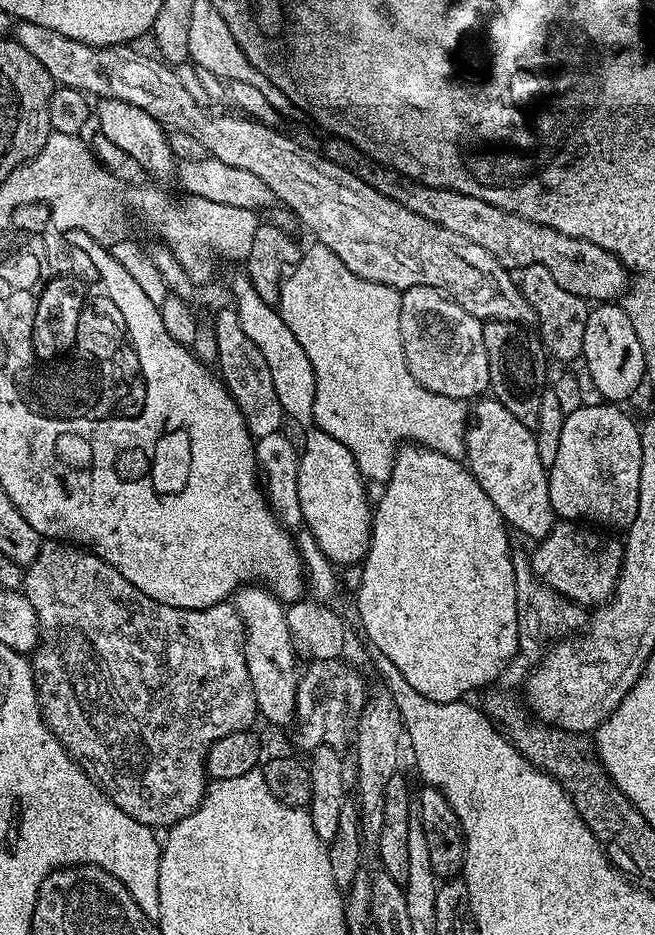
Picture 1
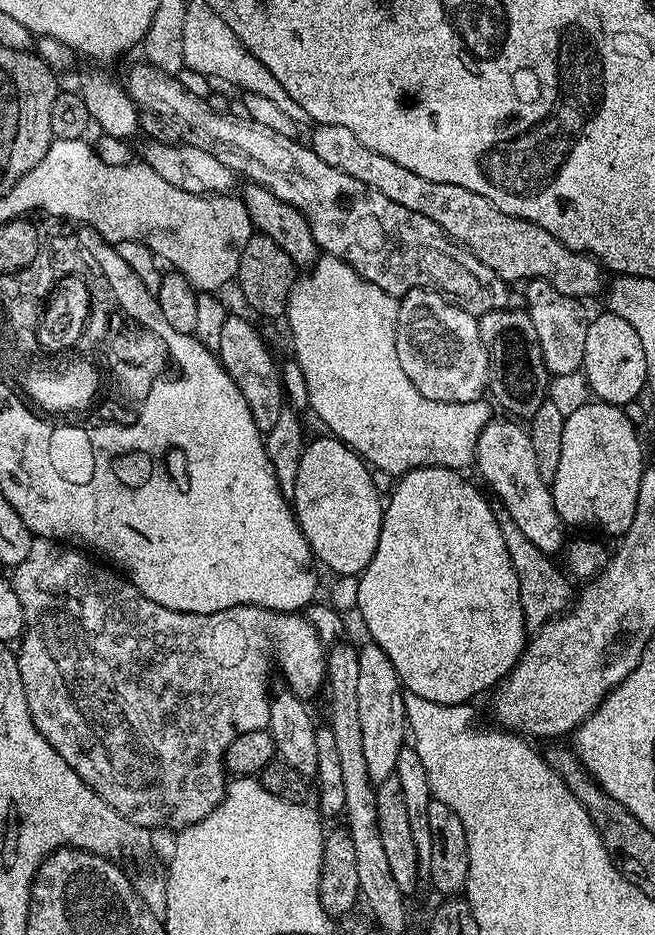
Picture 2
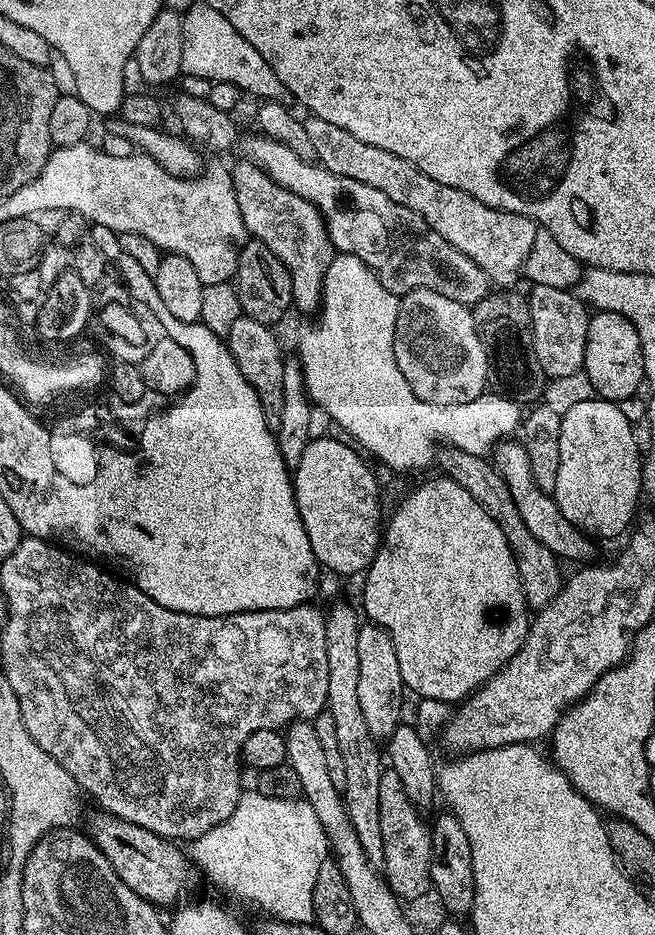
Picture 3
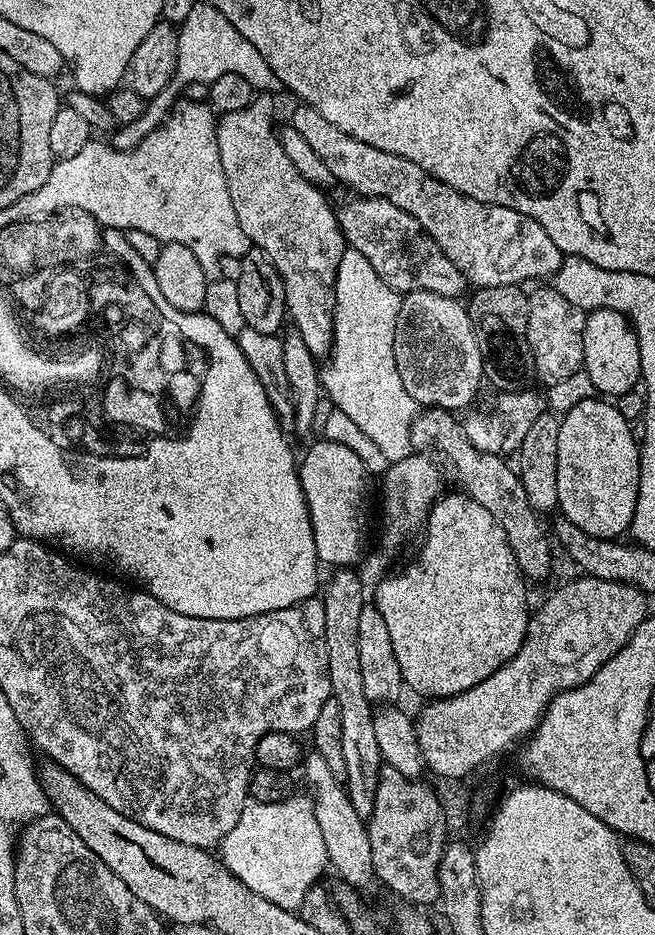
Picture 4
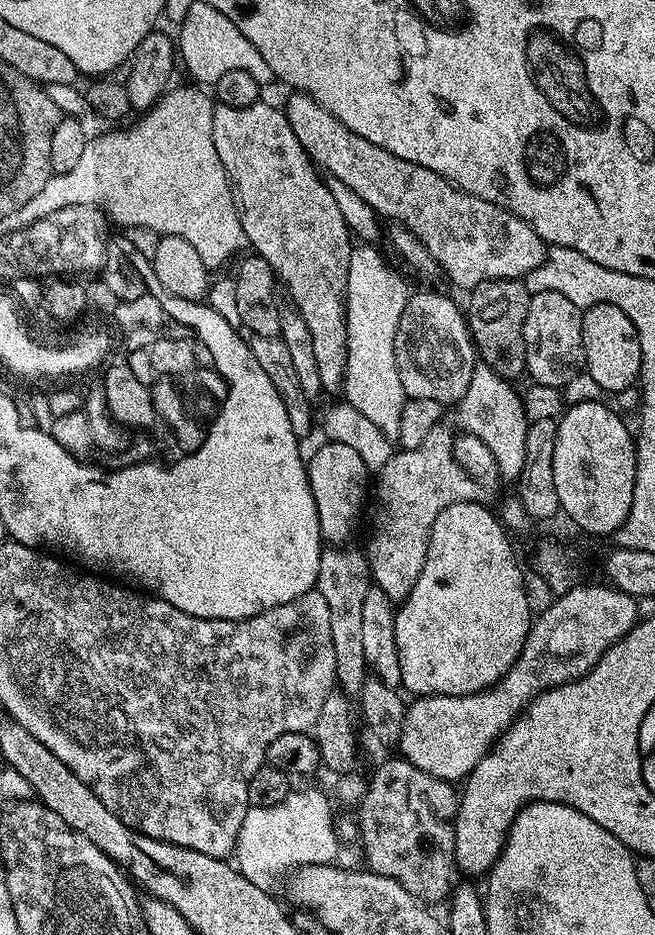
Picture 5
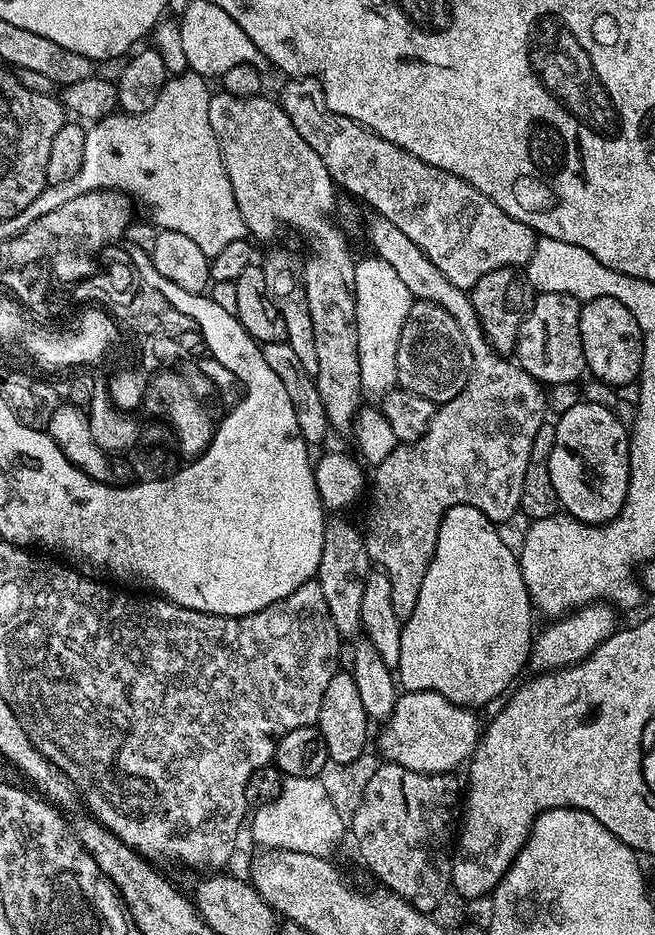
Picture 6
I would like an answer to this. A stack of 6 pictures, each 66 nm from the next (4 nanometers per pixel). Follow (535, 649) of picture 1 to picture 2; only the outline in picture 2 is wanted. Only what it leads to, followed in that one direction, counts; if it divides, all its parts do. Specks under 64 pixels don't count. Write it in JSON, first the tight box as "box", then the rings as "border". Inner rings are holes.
{"box":[496,510,571,632],"border":[[[503,510],[497,511],[496,521],[499,522],[499,529],[502,530],[502,540],[510,556],[511,565],[514,566],[515,574],[518,575],[524,627],[527,631],[535,632],[569,609],[571,605],[570,584],[557,572],[551,562],[553,559],[534,546],[530,538],[527,538],[526,534],[523,534],[514,520],[510,518],[510,514]]]}

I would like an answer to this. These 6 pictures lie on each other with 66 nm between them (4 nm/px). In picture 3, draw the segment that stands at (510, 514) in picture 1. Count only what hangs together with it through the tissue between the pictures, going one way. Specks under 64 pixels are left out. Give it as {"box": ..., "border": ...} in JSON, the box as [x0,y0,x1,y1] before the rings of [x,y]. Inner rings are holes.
{"box":[490,438,596,562],"border":[[[509,438],[500,441],[491,453],[490,460],[496,467],[496,472],[502,476],[502,481],[510,488],[510,495],[526,522],[527,529],[538,538],[542,545],[551,550],[561,561],[580,560],[576,562],[592,562],[596,556],[596,548],[591,539],[558,510],[555,499],[549,493],[538,490],[534,482],[534,474],[530,471],[530,457],[526,454],[523,443],[519,439]]]}

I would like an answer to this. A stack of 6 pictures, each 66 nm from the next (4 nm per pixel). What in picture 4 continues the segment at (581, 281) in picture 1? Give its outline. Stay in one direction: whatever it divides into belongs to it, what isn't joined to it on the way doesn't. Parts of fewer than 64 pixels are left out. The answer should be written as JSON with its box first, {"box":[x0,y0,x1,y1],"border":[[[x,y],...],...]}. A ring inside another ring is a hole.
{"box":[290,106,564,288],"border":[[[300,106],[300,109],[290,116],[290,122],[294,130],[298,130],[298,134],[302,134],[302,138],[306,138],[306,143],[317,152],[318,158],[326,162],[330,174],[334,174],[334,178],[341,185],[345,184],[348,190],[361,196],[377,196],[386,202],[394,202],[398,210],[406,210],[406,214],[413,216],[426,230],[426,234],[430,234],[430,238],[438,242],[442,254],[446,254],[446,258],[450,258],[450,262],[454,262],[454,266],[462,270],[464,279],[469,285],[476,288],[489,288],[511,284],[520,286],[525,283],[523,280],[540,282],[543,281],[540,280],[543,276],[545,278],[555,276],[562,266],[564,253],[558,250],[558,246],[554,246],[550,234],[546,234],[546,230],[542,230],[542,226],[538,226],[534,218],[513,208],[478,202],[478,198],[470,198],[446,186],[446,182],[438,182],[438,178],[426,174],[422,166],[414,166],[414,162],[406,158],[398,158],[398,154],[386,154],[386,150],[378,150],[378,146],[370,146],[338,130],[334,122],[326,122],[326,118],[322,118],[322,114],[318,114],[318,110],[313,108]]]}

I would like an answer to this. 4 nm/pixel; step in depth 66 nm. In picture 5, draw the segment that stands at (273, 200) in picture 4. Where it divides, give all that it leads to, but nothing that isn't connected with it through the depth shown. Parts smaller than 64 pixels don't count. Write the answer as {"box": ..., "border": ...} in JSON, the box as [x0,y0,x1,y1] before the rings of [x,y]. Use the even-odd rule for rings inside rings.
{"box":[214,102,354,393],"border":[[[259,102],[238,109],[217,103],[214,107],[214,150],[218,150],[218,158],[222,158],[222,166],[232,187],[236,213],[251,251],[266,258],[276,272],[277,281],[292,291],[291,303],[306,322],[306,330],[310,330],[323,391],[339,393],[344,386],[348,361],[344,297],[354,237],[338,211],[334,197],[324,184],[317,165],[306,154],[302,142],[298,142],[294,130],[290,130],[290,122],[283,111],[272,104]]]}

